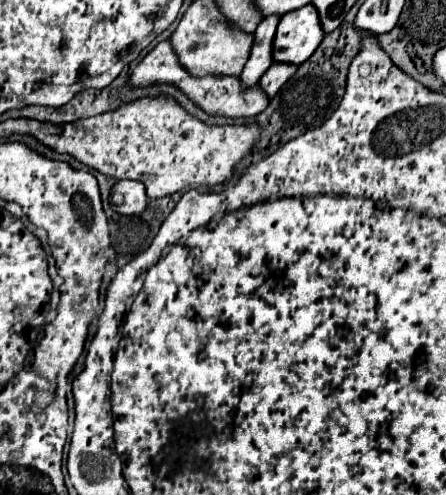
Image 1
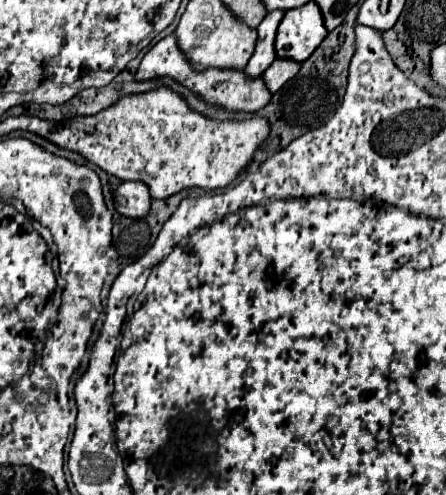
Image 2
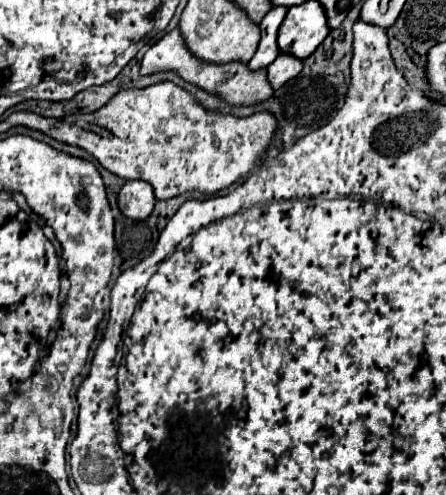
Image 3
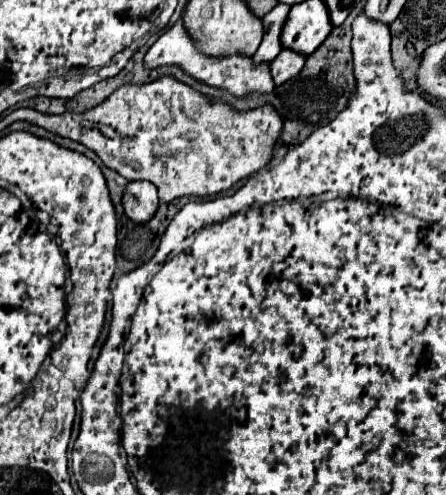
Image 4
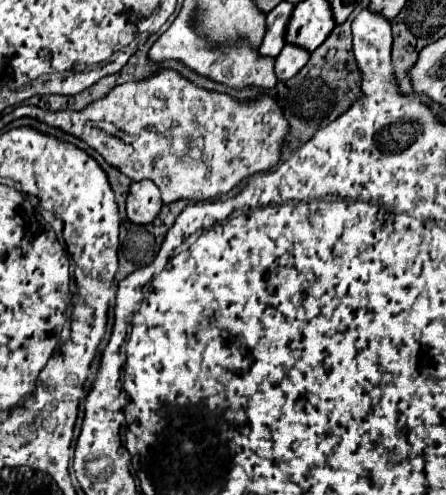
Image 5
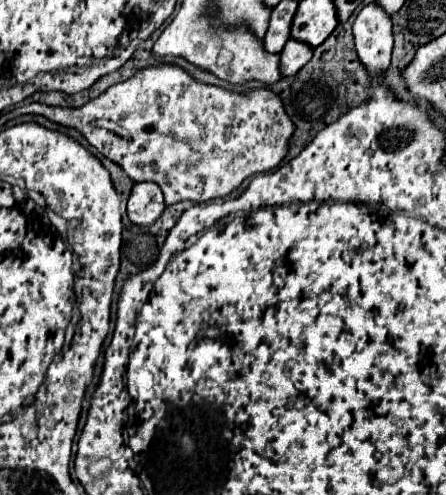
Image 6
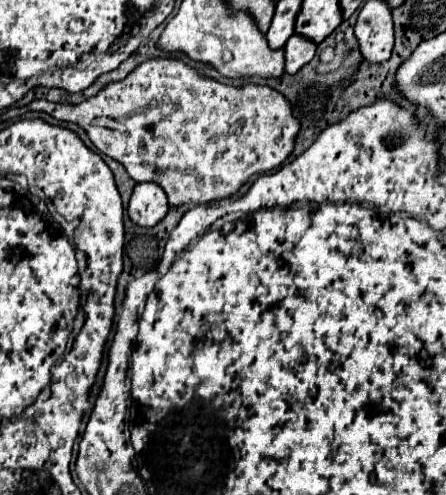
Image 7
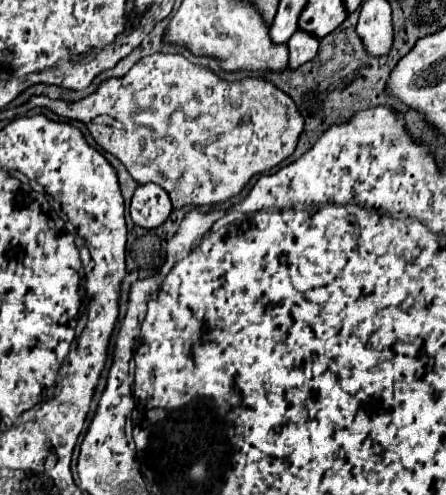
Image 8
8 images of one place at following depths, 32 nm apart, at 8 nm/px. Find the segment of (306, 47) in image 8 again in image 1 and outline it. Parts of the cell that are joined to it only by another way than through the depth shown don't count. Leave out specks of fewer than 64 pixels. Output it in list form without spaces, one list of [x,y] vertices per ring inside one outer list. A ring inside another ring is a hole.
[[[274,62],[266,72],[264,76],[260,78],[260,86],[264,88],[264,92],[268,92],[268,96],[272,98],[280,88],[282,84],[292,78],[292,74],[296,74],[298,66],[296,64],[288,64],[288,62]]]

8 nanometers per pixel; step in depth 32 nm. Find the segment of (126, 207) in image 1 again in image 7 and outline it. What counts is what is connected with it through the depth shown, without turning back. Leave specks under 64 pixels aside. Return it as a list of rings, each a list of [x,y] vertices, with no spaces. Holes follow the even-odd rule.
[[[146,182],[146,184],[136,184],[128,204],[128,216],[134,224],[152,228],[160,220],[164,220],[164,216],[168,214],[168,208],[170,204],[168,204],[166,192],[158,184]]]

